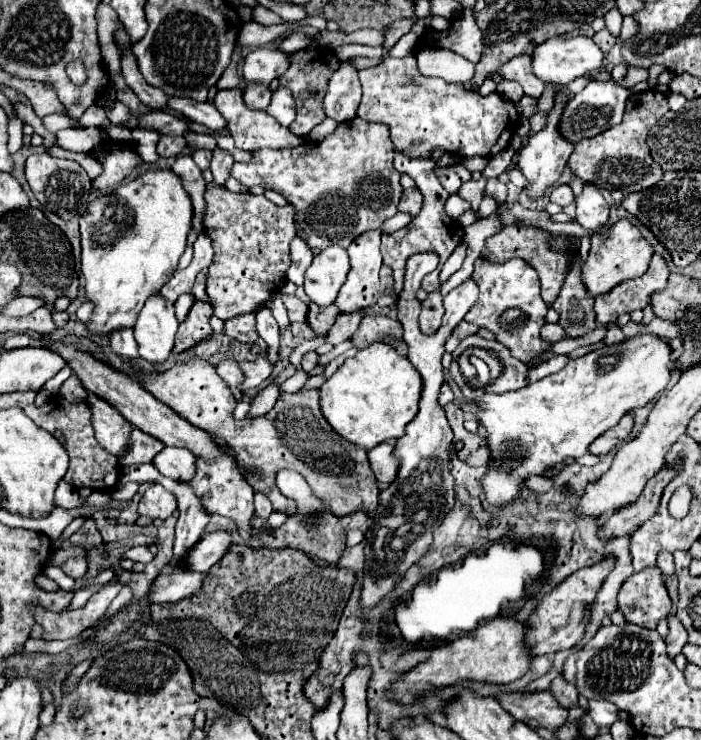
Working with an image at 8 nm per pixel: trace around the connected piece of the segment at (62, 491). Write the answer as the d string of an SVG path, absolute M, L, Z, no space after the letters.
M66 481L58 483L58 493L54 497L54 503L56 503L56 507L62 507L62 509L82 507L82 503L78 499L78 491L74 491Z

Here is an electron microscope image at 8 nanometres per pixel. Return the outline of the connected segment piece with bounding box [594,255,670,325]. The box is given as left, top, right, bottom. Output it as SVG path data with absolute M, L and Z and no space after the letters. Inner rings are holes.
M654 255L650 261L648 271L638 279L628 279L626 283L620 283L614 287L614 291L608 291L606 295L598 295L594 303L596 311L596 323L606 325L614 323L618 315L632 313L636 309L644 309L650 301L650 295L654 291L660 291L666 287L670 271L666 267L666 261L662 255Z

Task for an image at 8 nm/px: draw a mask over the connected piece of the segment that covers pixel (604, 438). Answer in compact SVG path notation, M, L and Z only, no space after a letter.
M630 413L624 415L616 427L612 427L610 431L606 431L606 433L602 433L598 439L594 439L594 443L590 443L590 447L588 447L588 451L590 451L592 455L598 455L598 457L610 453L616 445L620 445L620 443L630 435L632 425L634 425L632 415L630 415Z

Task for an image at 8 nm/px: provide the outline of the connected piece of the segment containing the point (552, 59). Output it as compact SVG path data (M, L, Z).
M578 35L578 37L570 37L570 39L562 39L562 37L556 37L556 39L548 39L546 43L542 43L540 47L536 47L536 51L532 53L532 69L534 69L534 75L540 77L542 81L550 81L550 83L556 83L556 85L568 85L570 81L574 81L576 77L580 75L586 75L588 71L596 71L602 67L602 59L604 59L604 53L602 49L592 41L592 37L584 37L584 35Z

